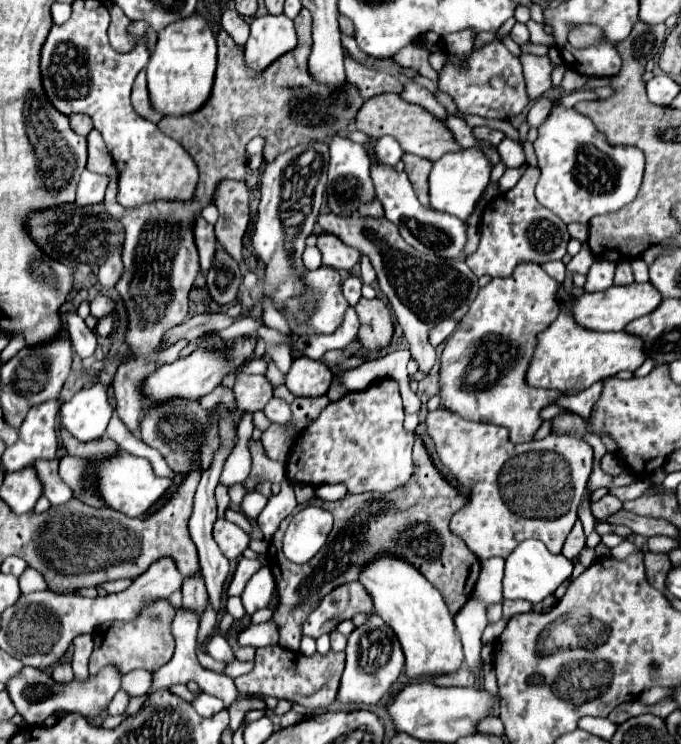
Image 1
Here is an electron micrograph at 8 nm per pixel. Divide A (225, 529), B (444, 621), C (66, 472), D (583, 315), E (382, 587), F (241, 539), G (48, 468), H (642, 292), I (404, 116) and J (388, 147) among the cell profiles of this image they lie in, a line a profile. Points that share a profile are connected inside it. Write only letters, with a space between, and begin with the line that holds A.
A F
B E
C
D H
G
I
J

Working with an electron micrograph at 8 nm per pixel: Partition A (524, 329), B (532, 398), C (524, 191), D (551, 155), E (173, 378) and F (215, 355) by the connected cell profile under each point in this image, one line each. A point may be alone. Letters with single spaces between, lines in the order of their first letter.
A B
C
D
E F

